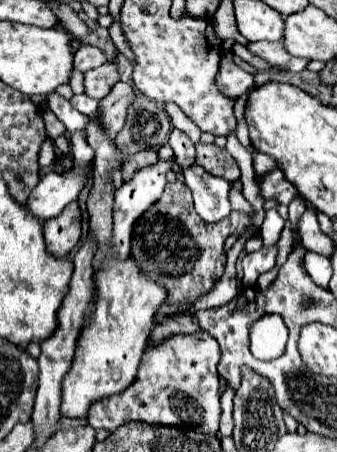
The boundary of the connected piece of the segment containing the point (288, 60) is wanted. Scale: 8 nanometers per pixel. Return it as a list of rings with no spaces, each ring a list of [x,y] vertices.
[[[258,41],[258,43],[248,43],[246,45],[250,53],[258,55],[260,59],[268,61],[270,65],[282,69],[282,71],[302,71],[308,65],[308,59],[298,59],[292,57],[284,51],[282,43],[270,43],[270,41]]]

